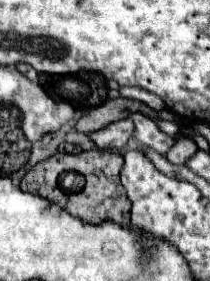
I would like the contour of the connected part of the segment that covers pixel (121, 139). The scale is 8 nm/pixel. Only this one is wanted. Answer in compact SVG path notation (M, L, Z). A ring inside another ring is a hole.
M122 119L116 123L110 123L108 127L92 133L92 141L100 149L120 149L128 143L128 139L134 135L134 123L132 119Z

